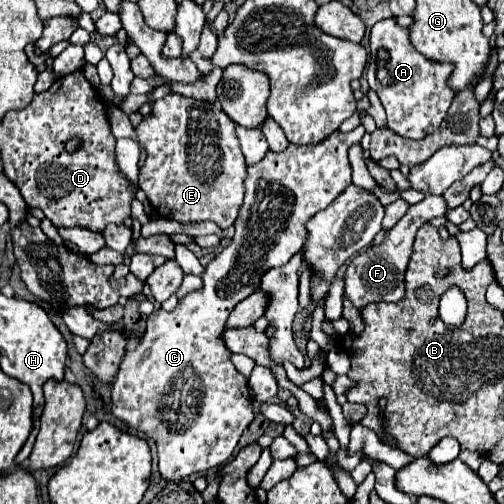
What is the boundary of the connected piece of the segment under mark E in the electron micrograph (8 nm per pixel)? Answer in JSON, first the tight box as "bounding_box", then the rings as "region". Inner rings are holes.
{"bounding_box":[135,92,247,228],"region":[[[169,92],[165,98],[153,102],[151,114],[143,116],[143,122],[135,128],[135,132],[147,154],[139,170],[139,188],[147,194],[147,200],[159,212],[159,216],[179,222],[213,220],[221,228],[233,226],[239,206],[243,204],[243,178],[247,164],[235,136],[235,124],[223,110],[211,102]]]}

